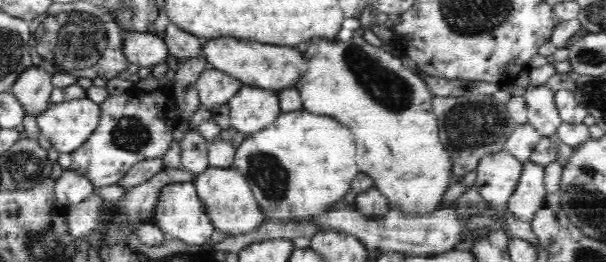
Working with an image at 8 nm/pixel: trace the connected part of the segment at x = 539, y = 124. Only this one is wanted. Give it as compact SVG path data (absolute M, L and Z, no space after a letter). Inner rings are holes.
M543 84L528 87L524 93L528 110L528 123L543 137L556 136L557 128L564 120L554 106L554 92Z

